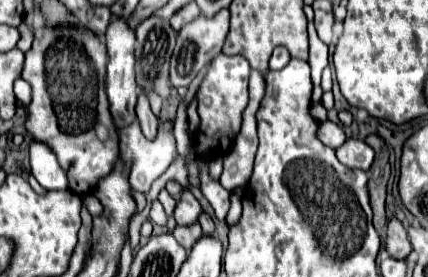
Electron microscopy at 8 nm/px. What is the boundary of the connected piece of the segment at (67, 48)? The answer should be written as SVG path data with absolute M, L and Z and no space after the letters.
M64 27L64 29L38 29L38 45L26 53L22 79L32 85L32 103L30 115L26 119L26 129L34 139L48 143L56 155L60 167L66 171L76 185L70 185L70 191L76 195L88 195L96 189L98 179L108 175L118 159L118 131L108 115L106 99L106 47L92 33L82 27Z

